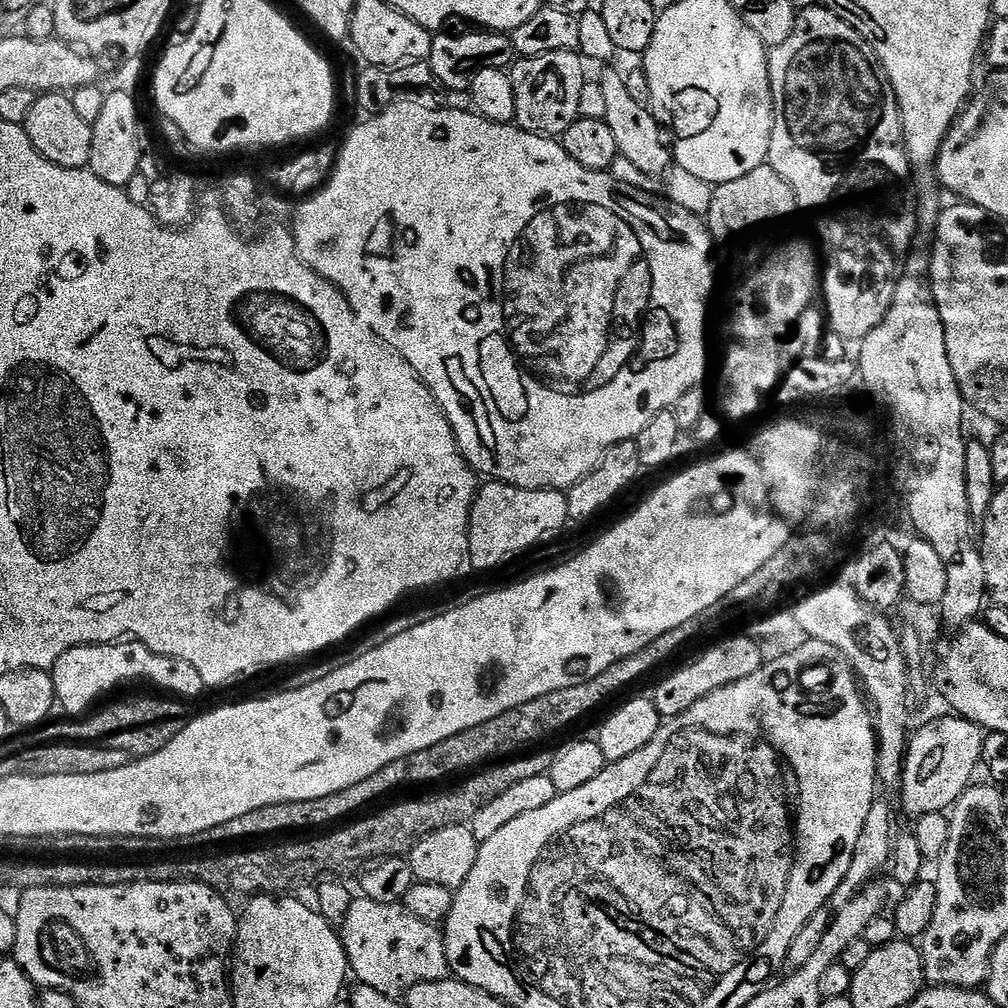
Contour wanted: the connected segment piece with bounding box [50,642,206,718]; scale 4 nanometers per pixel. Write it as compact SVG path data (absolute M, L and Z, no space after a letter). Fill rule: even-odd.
M139 642L80 644L77 648L66 650L66 654L58 658L58 662L50 671L57 705L61 709L64 707L72 718L87 713L99 696L114 691L119 684L124 684L127 680L149 680L160 687L157 689L177 698L193 698L192 696L205 695L206 692L202 674L198 674L198 670L194 670L190 662L182 662L182 658L163 656Z

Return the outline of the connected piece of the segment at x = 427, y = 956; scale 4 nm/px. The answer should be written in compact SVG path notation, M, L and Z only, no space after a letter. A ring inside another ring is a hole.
M367 898L353 899L348 911L344 914L342 927L339 929L340 941L344 943L348 966L353 977L366 986L374 986L378 994L386 994L393 998L403 997L414 986L424 982L447 980L450 976L444 933L435 924L422 922L422 918L414 918L400 904L379 904Z

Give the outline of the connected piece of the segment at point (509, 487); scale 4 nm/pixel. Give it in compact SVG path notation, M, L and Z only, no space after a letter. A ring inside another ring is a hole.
M488 482L479 489L472 502L472 513L468 519L467 563L476 568L496 568L503 560L532 548L535 544L544 544L552 540L564 527L570 524L568 519L568 497L563 491L554 488L515 488L513 484Z

